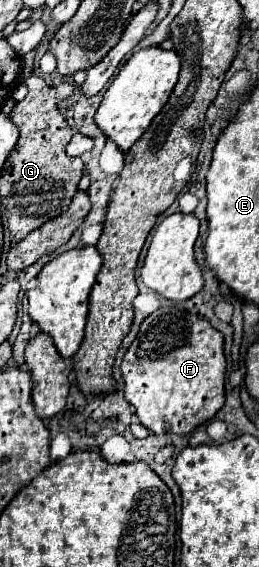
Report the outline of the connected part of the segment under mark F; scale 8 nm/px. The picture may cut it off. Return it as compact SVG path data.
M157 309L143 319L139 333L127 349L123 363L123 393L125 399L135 407L135 415L143 427L151 433L175 433L189 435L195 427L213 419L225 403L225 353L223 335L203 317L179 309Z

